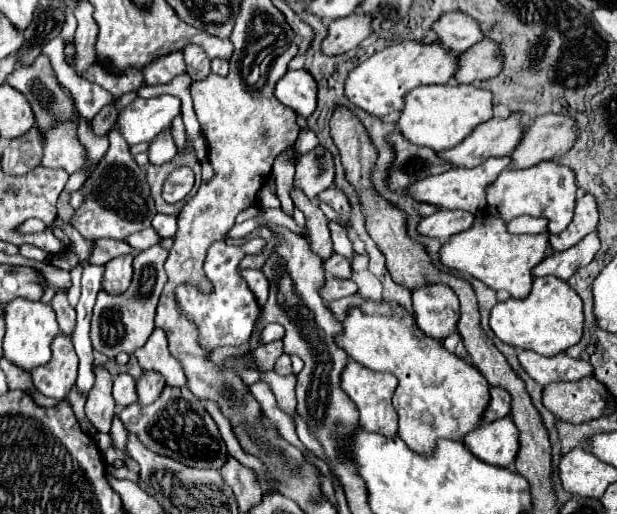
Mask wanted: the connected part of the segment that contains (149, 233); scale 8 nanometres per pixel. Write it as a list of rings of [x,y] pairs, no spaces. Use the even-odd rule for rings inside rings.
[[[150,226],[150,228],[146,228],[146,230],[142,230],[142,232],[134,232],[134,236],[128,236],[128,240],[126,240],[134,250],[138,250],[138,252],[142,252],[142,250],[148,250],[150,246],[156,246],[156,244],[160,244],[162,242],[162,238],[158,236],[158,232]]]

